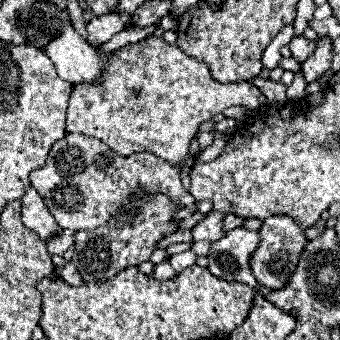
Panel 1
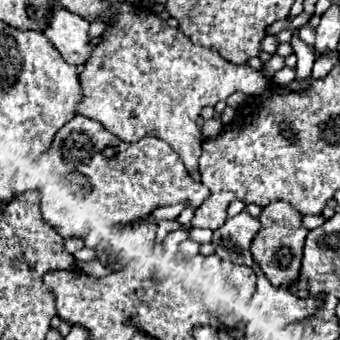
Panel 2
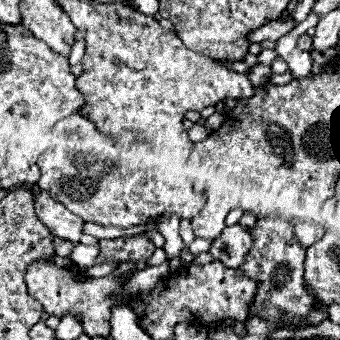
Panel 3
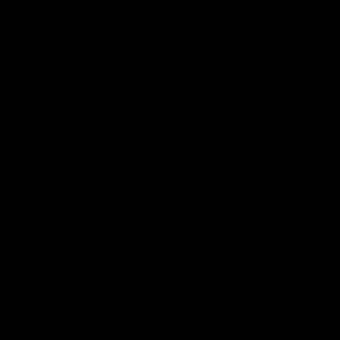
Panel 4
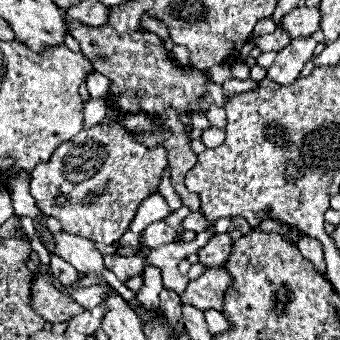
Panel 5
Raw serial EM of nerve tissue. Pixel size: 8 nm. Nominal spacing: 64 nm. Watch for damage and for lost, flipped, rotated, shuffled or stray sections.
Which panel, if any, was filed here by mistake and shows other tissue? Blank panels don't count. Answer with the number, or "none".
none

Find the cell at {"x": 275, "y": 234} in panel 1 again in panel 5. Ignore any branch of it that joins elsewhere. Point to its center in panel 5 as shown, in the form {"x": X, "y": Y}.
{"x": 279, "y": 300}

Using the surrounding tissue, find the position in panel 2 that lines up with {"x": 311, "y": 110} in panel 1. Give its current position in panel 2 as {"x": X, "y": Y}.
{"x": 314, "y": 96}

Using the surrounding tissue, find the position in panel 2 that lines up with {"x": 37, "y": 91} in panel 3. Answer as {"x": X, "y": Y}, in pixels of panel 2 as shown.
{"x": 47, "y": 90}

